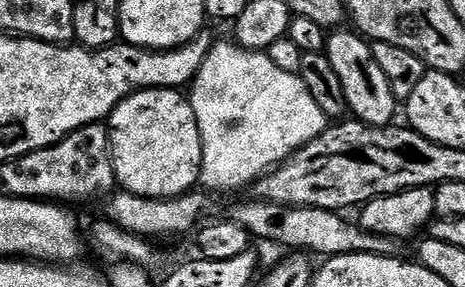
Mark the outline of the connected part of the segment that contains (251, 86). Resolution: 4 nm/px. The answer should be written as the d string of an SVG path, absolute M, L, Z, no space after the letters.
M219 42L212 43L209 54L201 66L201 70L197 73L193 83L190 85L189 99L193 106L193 114L197 114L197 126L201 130L201 142L203 143L203 169L199 178L204 189L216 188L219 192L227 192L230 188L243 188L246 184L247 187L254 185L260 176L282 164L297 149L303 148L309 142L313 142L329 126L328 117L322 112L321 107L317 106L316 99L313 98L313 94L309 92L309 87L306 86L298 72L281 70L267 57L266 52L250 52L248 48L240 48L234 42L228 42L228 44L219 44Z

